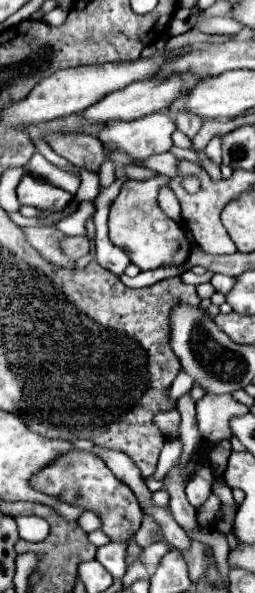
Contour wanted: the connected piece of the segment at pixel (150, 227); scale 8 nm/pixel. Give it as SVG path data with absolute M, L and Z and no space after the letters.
M161 174L149 180L127 180L109 208L109 240L123 248L129 260L141 270L155 270L167 264L183 264L191 250L184 231L157 204L159 188L165 184L169 184L169 178Z

